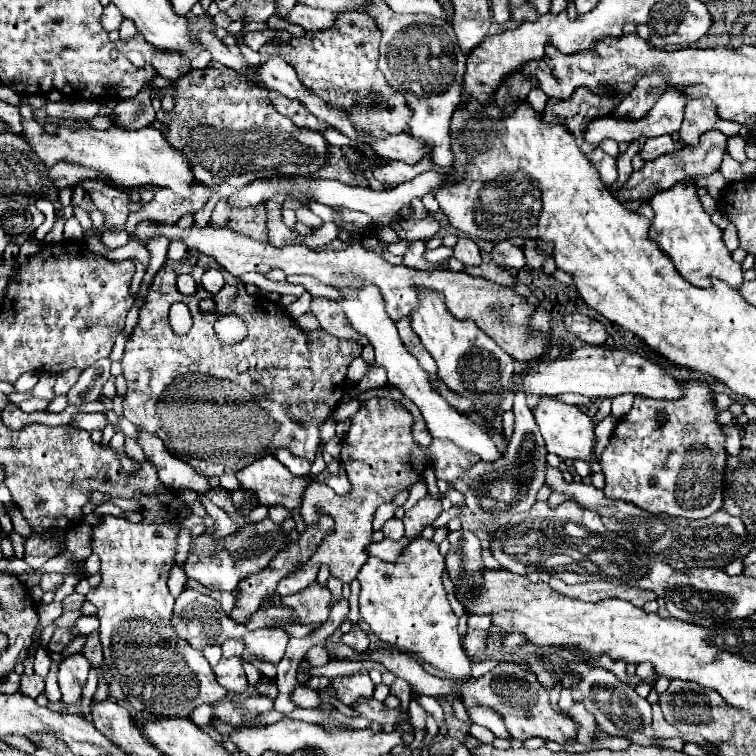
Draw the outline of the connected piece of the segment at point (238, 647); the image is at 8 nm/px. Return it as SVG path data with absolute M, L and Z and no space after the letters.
M229 639L221 645L222 656L225 658L241 657L244 646L242 640Z

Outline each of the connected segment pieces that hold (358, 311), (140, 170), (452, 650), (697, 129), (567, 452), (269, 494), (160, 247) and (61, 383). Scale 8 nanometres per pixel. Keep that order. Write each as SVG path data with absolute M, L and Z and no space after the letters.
M365 284L361 290L351 290L351 288L339 288L339 290L343 294L343 298L339 300L339 306L343 308L345 316L355 326L355 330L365 334L369 338L369 342L373 344L375 362L387 370L389 384L399 388L413 404L417 404L417 408L421 410L421 414L427 422L427 430L431 432L431 436L433 438L447 438L447 440L455 442L457 446L461 446L463 450L475 452L477 456L481 456L481 460L487 460L487 462L499 460L499 452L497 452L493 440L485 434L485 430L479 428L477 424L473 424L467 416L459 414L451 404L447 404L445 398L441 398L433 390L433 386L429 382L429 374L417 364L415 356L411 356L407 352L407 348L403 346L399 334L397 334L395 322L385 312L385 302L381 298L379 288L375 288L373 284Z
M21 120L23 124L23 134L21 138L29 144L29 148L43 160L45 166L55 166L59 162L69 162L69 164L77 164L77 166L85 166L91 170L97 170L101 174L105 174L109 178L111 184L121 186L121 188L137 188L137 186L159 186L159 188L169 188L173 190L179 198L187 198L191 194L193 188L193 174L189 168L189 162L181 156L181 152L177 152L175 148L171 148L165 140L163 134L157 128L141 128L141 130L125 130L119 126L111 126L109 130L95 130L91 126L85 128L71 128L71 126L57 126L57 134L47 134L45 126L37 120Z
M425 538L411 540L395 562L369 558L357 576L361 582L361 616L383 642L397 650L409 652L447 674L467 676L471 672L471 662L457 634L457 616L443 590L443 568L445 562L439 554L439 546Z
M707 96L689 100L685 108L685 118L679 130L681 140L685 144L695 144L695 140L699 140L699 136L709 130L721 130L725 136L737 136L741 130L741 124L719 118L713 102Z
M541 396L539 404L533 410L533 416L543 434L547 452L557 454L563 460L589 460L591 458L591 448L595 444L593 424L591 424L591 418L583 414L577 406L569 406L555 396Z
M263 456L237 472L239 486L253 492L259 504L281 504L287 510L301 506L303 492L309 484L307 478L297 478L275 460L275 456Z
M155 236L155 240L151 240L151 244L145 244L149 254L151 254L151 262L149 262L149 268L143 276L143 290L141 290L141 296L145 298L145 288L151 284L153 276L159 272L161 264L165 262L165 256L167 256L167 248L169 248L169 240L163 240L163 236Z
M69 368L67 372L57 376L57 384L55 384L55 394L67 394L69 388L79 380L81 370L79 368Z

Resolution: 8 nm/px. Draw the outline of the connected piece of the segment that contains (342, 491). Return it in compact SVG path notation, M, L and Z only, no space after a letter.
M333 460L323 474L319 474L315 478L317 482L325 482L327 486L331 486L335 490L335 494L339 496L347 496L351 492L351 482L347 478L347 474L343 472L343 464L339 460Z

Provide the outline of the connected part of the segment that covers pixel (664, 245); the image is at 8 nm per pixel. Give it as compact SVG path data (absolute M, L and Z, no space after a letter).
M691 178L681 180L679 184L671 186L667 192L657 192L649 200L655 218L649 228L649 238L655 242L675 264L677 272L689 280L693 286L707 288L709 278L725 280L731 288L739 290L743 276L741 276L741 264L731 260L731 254L721 238L721 228L711 222L711 216L703 210L697 188Z

